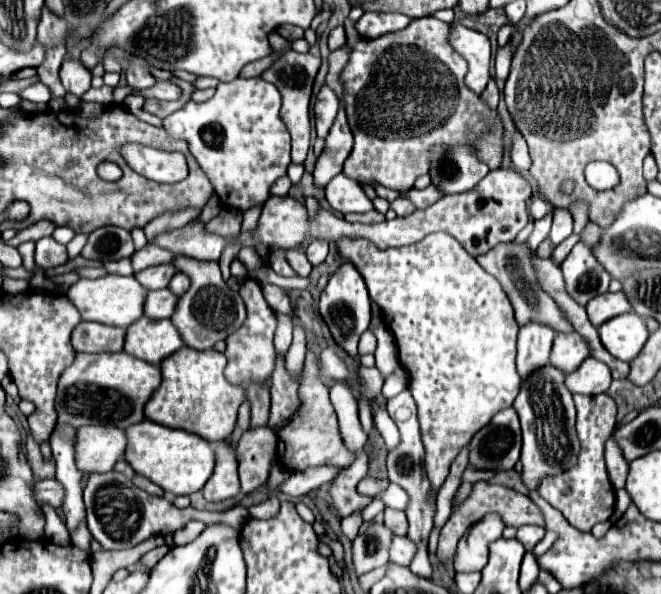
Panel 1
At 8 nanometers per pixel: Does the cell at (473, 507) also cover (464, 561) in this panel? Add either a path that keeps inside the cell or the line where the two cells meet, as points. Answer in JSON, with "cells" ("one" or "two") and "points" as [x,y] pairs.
{"cells":"two","points":[[452,562],[455,558],[458,542],[485,515],[498,513],[503,518],[506,526]]}

